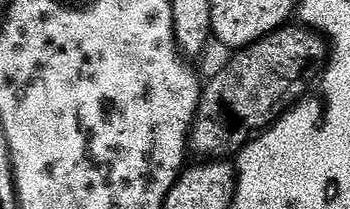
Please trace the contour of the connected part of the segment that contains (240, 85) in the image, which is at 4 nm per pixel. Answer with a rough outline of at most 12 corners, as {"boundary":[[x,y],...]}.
{"boundary":[[286,25],[201,89],[188,150],[229,161],[310,94],[318,32]]}

